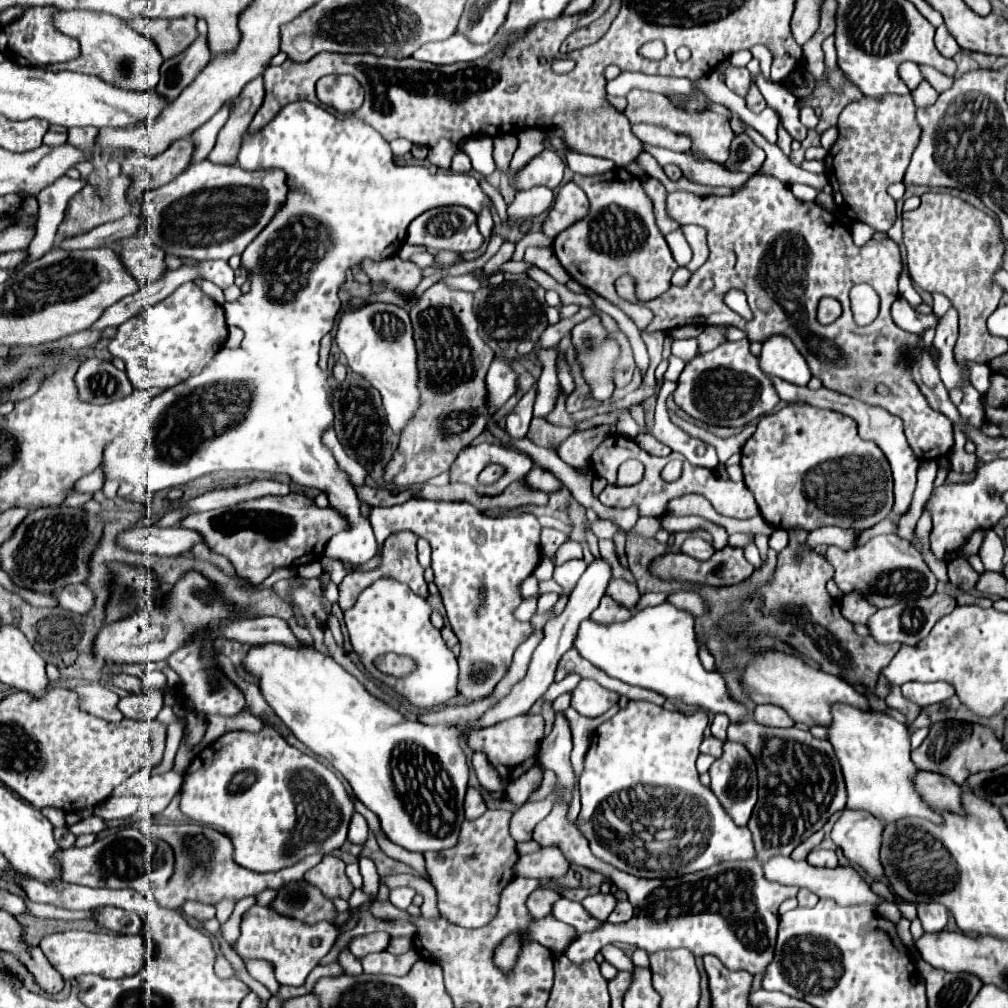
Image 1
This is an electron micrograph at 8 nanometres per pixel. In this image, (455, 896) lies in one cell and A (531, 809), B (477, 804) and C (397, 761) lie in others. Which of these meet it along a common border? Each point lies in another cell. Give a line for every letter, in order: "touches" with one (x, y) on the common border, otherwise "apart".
A: touches (509, 831)
B: touches (478, 817)
C: touches (451, 846)

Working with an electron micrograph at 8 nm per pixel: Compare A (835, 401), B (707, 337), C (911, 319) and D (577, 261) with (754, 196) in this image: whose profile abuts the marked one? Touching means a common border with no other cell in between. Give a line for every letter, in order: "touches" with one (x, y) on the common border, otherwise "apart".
A: touches (882, 408)
B: touches (715, 324)
C: touches (896, 324)
D: touches (650, 309)

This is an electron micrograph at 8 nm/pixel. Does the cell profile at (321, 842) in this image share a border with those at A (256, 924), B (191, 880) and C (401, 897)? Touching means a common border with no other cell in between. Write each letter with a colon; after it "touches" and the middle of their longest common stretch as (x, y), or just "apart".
A: apart
B: touches (243, 866)
C: apart

